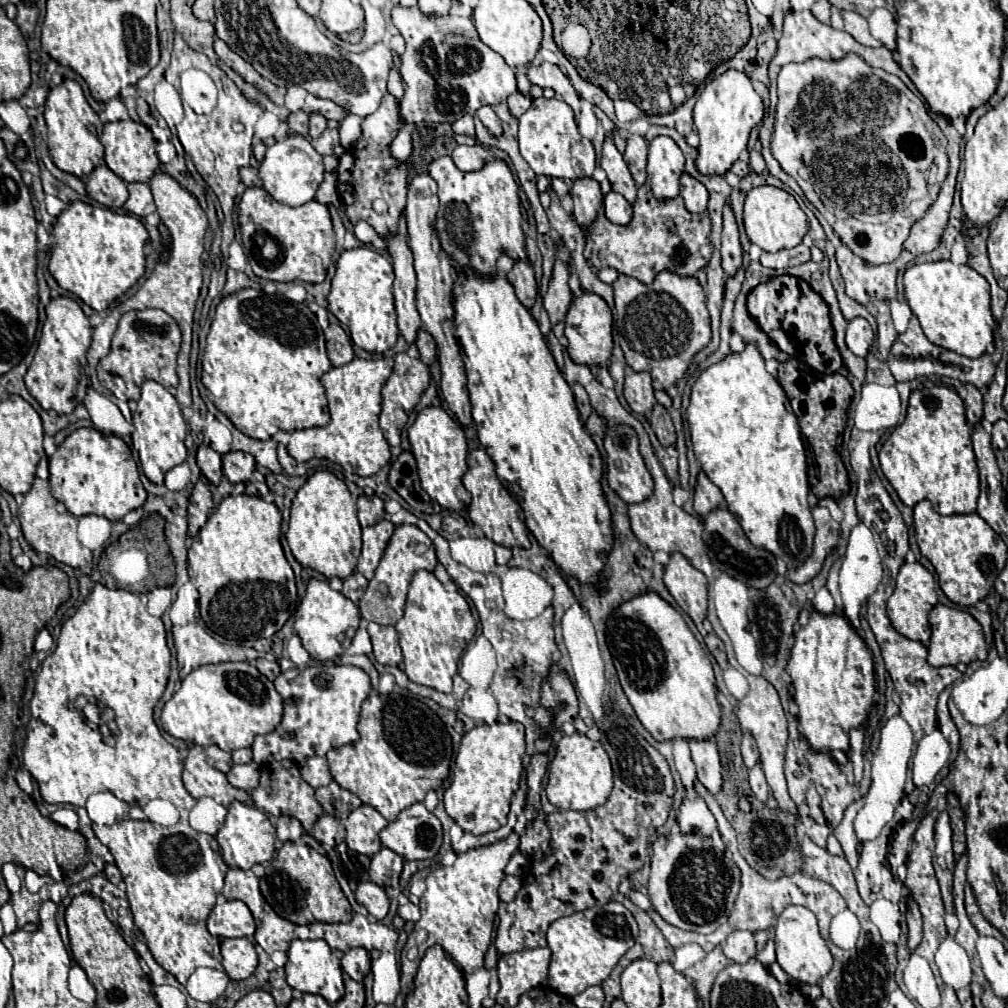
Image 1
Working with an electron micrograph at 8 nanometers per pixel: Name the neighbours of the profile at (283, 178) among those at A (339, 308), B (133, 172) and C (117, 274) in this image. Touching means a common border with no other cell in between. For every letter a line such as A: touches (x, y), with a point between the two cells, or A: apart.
A: apart
B: apart
C: apart

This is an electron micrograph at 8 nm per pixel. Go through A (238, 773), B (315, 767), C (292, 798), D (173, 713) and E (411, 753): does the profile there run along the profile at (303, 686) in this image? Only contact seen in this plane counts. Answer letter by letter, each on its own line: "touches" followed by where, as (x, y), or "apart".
A: touches (256, 762)
B: touches (311, 756)
C: touches (281, 760)
D: touches (280, 719)
E: touches (356, 727)

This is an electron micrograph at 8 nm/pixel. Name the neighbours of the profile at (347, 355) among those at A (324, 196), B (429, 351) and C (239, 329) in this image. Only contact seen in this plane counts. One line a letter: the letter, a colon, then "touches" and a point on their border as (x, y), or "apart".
A: apart
B: apart
C: touches (325, 349)

